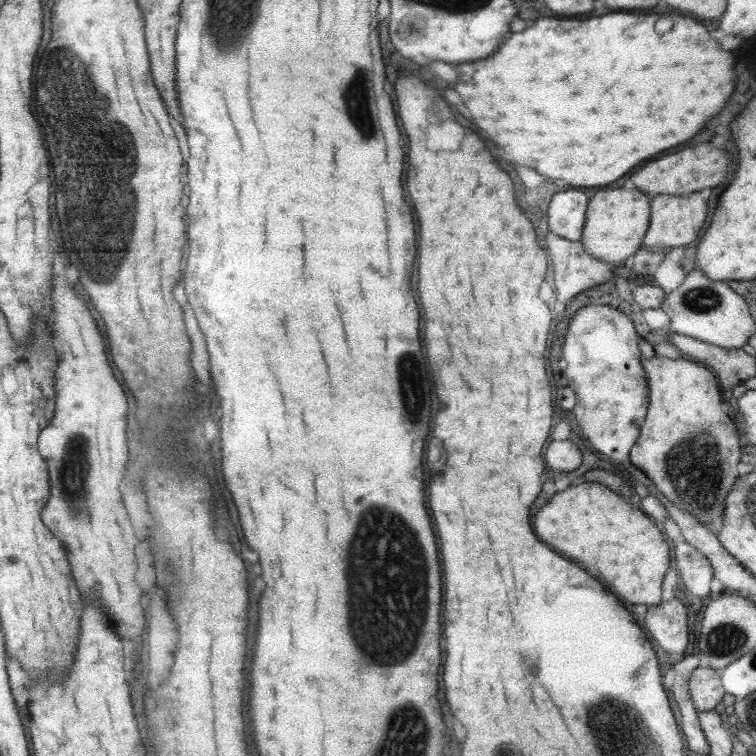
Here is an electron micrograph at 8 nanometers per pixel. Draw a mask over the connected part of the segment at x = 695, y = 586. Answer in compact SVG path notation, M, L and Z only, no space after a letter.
M685 540L675 542L674 560L681 578L681 592L704 598L714 577L711 562L695 546Z

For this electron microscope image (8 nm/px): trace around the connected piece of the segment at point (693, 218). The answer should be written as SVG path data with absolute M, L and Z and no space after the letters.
M696 192L690 196L660 196L651 197L651 215L648 230L643 238L643 247L652 252L668 252L678 246L686 246L694 242L698 231L708 216L706 200Z

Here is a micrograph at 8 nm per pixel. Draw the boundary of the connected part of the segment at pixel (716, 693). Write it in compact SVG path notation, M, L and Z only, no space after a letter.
M699 666L692 671L689 691L698 711L712 710L723 700L722 673L721 669Z

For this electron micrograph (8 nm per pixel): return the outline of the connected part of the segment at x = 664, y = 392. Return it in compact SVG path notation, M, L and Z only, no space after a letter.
M665 356L642 357L649 389L649 407L640 426L640 436L630 450L630 460L646 473L657 489L678 508L690 512L714 533L723 527L725 498L732 484L740 476L741 448L736 424L727 406L727 394L719 387L718 378L708 366L681 356L676 359Z

